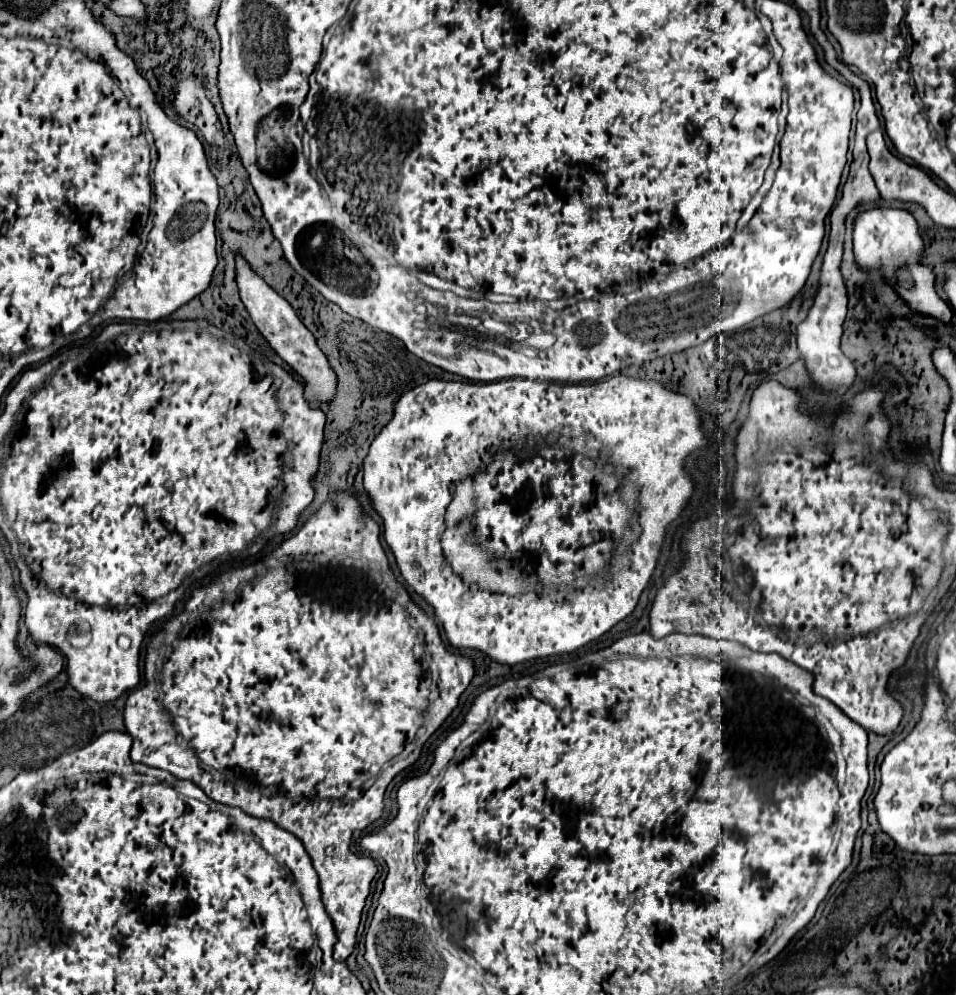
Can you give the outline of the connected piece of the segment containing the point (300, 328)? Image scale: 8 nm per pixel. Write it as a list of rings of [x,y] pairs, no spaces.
[[[237,257],[237,283],[239,283],[239,293],[241,301],[245,303],[253,323],[261,331],[261,335],[269,341],[269,345],[279,353],[279,357],[289,363],[303,379],[305,379],[305,399],[307,401],[331,401],[335,393],[335,373],[329,367],[325,355],[315,343],[315,337],[311,331],[301,323],[301,319],[295,315],[291,305],[279,297],[259,275],[251,271],[251,267]]]

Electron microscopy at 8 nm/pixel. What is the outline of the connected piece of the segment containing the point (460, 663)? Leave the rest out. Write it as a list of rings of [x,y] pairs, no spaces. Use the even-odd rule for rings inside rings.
[[[341,491],[341,493],[337,493],[335,501],[323,503],[321,509],[313,517],[309,517],[307,523],[293,537],[285,539],[283,545],[277,551],[273,551],[273,555],[267,561],[263,561],[263,563],[259,563],[251,569],[241,569],[241,571],[227,573],[219,579],[219,583],[213,583],[207,589],[195,591],[187,609],[181,615],[177,615],[175,619],[171,619],[165,625],[165,629],[159,633],[159,641],[163,641],[163,647],[165,647],[163,649],[165,681],[163,681],[163,687],[161,687],[163,689],[163,701],[159,697],[159,689],[157,689],[155,679],[151,679],[143,689],[131,691],[131,695],[127,699],[127,705],[125,705],[125,727],[127,727],[127,733],[133,737],[133,749],[131,749],[131,759],[133,761],[169,771],[179,779],[189,779],[195,785],[199,785],[207,793],[207,797],[211,797],[213,801],[225,803],[225,805],[231,805],[231,807],[239,807],[251,817],[269,819],[277,827],[293,833],[305,845],[305,851],[309,853],[309,857],[313,861],[313,867],[319,875],[321,901],[323,901],[325,911],[331,917],[335,933],[337,933],[337,943],[335,943],[335,953],[333,953],[333,957],[337,961],[345,961],[353,953],[355,933],[357,933],[357,927],[359,927],[361,911],[365,907],[365,899],[369,895],[371,881],[377,873],[377,865],[375,865],[373,859],[357,857],[357,855],[349,853],[349,841],[353,837],[353,831],[369,827],[373,821],[377,821],[383,815],[383,811],[385,811],[383,797],[385,797],[387,785],[419,759],[423,743],[441,727],[441,723],[447,719],[447,715],[457,707],[459,695],[467,689],[467,685],[471,683],[473,673],[475,673],[471,659],[467,659],[463,655],[449,653],[441,645],[439,633],[434,628],[424,628],[423,634],[427,651],[434,658],[435,663],[439,665],[439,697],[435,701],[429,701],[429,707],[427,707],[429,677],[425,675],[425,671],[421,667],[421,657],[425,655],[425,651],[423,651],[423,643],[419,641],[417,631],[411,629],[411,625],[409,625],[409,621],[403,613],[403,607],[395,601],[395,597],[399,595],[401,589],[403,587],[395,581],[395,577],[389,569],[389,563],[387,563],[387,555],[385,555],[385,551],[379,543],[379,525],[373,519],[363,517],[357,499],[353,499],[351,495]],[[243,573],[245,575],[249,573],[247,577],[251,577],[251,579],[241,579]],[[419,729],[425,730],[422,730],[422,734],[417,738]],[[177,733],[183,735],[185,739],[189,739],[195,751],[189,749],[189,747],[183,747],[177,741]],[[201,765],[217,779],[207,775],[201,769]]]

